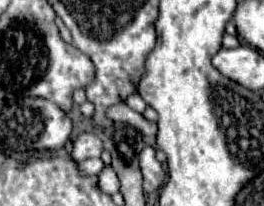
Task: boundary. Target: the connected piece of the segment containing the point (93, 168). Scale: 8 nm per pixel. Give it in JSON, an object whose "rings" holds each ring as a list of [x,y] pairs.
{"rings":[[[101,158],[87,159],[81,162],[77,162],[77,165],[78,172],[84,175],[97,175],[105,168],[105,164]]]}

